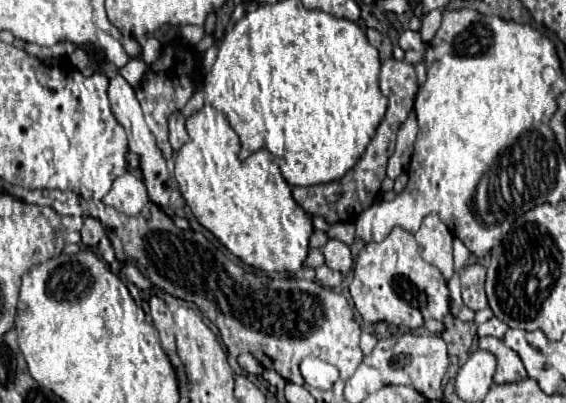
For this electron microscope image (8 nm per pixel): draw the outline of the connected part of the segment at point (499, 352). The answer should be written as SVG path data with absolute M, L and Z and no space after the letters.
M491 336L479 338L479 348L489 350L491 354L497 356L497 372L495 372L497 384L509 384L509 382L519 382L527 378L521 358L511 348L507 348L503 340L497 340Z

